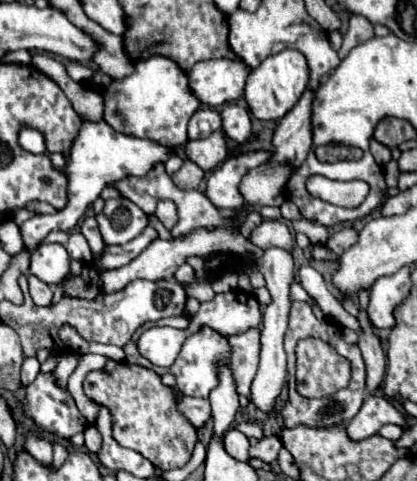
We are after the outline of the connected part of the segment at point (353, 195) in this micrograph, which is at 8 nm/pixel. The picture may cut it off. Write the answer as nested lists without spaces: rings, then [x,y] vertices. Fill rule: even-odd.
[[[311,175],[307,179],[307,191],[331,205],[353,209],[367,197],[369,185],[365,181],[335,181],[321,175]]]

